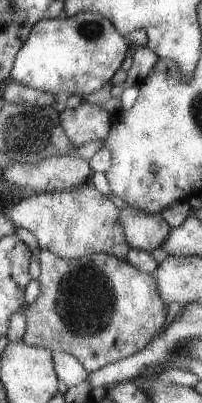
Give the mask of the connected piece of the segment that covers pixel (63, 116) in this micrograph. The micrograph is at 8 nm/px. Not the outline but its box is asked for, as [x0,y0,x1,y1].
[59,101,115,149]

